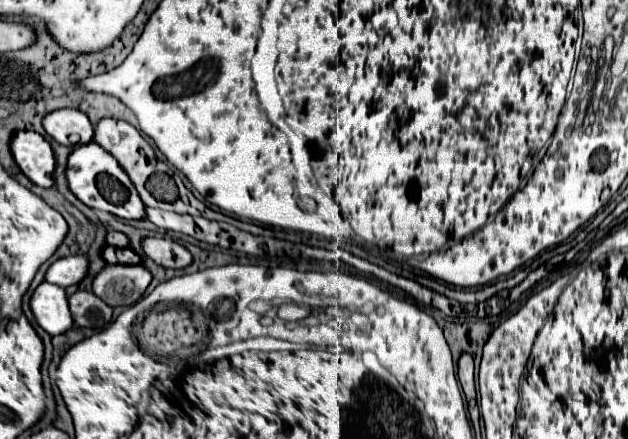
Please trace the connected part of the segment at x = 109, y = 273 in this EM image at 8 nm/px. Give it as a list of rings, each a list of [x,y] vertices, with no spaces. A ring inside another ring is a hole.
[[[105,265],[95,275],[91,291],[109,307],[129,307],[143,297],[149,283],[151,273],[143,265]]]

